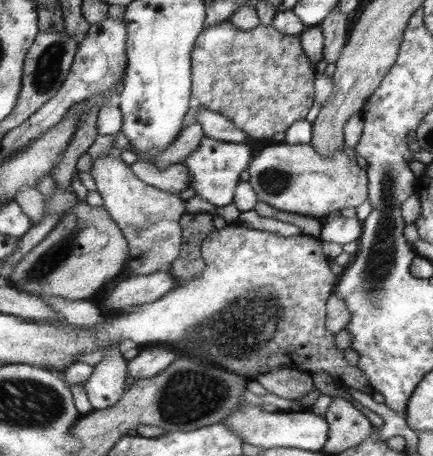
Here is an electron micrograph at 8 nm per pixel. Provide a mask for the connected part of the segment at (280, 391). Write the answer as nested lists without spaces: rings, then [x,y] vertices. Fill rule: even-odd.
[[[282,368],[261,374],[256,380],[272,394],[280,398],[301,400],[315,390],[311,373],[296,368]]]

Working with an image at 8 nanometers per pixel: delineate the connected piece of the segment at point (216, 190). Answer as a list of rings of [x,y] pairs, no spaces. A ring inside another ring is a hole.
[[[202,138],[198,148],[180,163],[186,166],[188,174],[192,176],[192,183],[188,188],[193,189],[199,197],[203,198],[202,200],[218,208],[232,204],[235,189],[240,183],[238,174],[252,165],[252,152],[251,143],[219,142],[217,139]]]

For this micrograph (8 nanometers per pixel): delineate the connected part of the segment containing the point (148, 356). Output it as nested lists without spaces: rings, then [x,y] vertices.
[[[151,346],[127,360],[127,373],[135,379],[152,378],[160,374],[176,358],[174,352],[166,350],[167,346]]]

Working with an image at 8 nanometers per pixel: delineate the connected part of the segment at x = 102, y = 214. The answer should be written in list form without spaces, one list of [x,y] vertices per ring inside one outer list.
[[[80,201],[74,210],[68,210],[60,220],[58,220],[58,226],[52,229],[44,240],[41,240],[18,264],[15,266],[15,269],[9,272],[8,275],[4,275],[5,279],[12,284],[12,286],[17,287],[18,290],[28,292],[28,294],[38,295],[40,298],[46,297],[62,297],[70,300],[82,300],[82,299],[92,299],[92,296],[95,293],[100,292],[103,284],[110,280],[111,278],[118,278],[123,274],[125,265],[128,263],[129,258],[129,241],[125,238],[125,235],[122,234],[121,228],[118,227],[118,224],[114,222],[112,216],[108,211],[104,210],[103,206],[96,206],[93,208],[89,206],[86,201]]]

